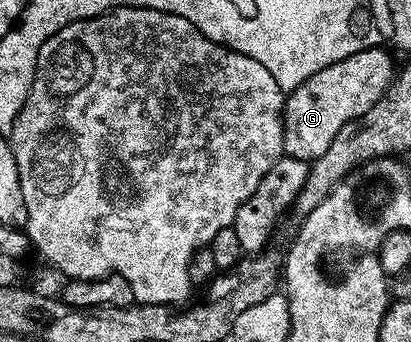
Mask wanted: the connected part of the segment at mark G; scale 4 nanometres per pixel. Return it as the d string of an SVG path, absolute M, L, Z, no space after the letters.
M388 48L364 49L355 55L347 55L339 63L317 68L315 75L299 87L288 90L283 101L283 143L284 156L312 163L331 147L331 139L348 121L371 111L375 103L389 90L395 76L394 54Z

